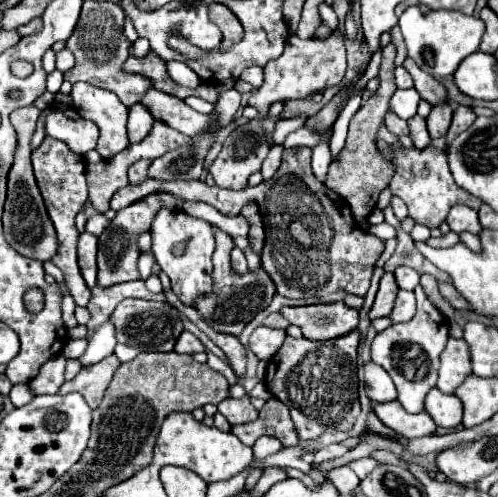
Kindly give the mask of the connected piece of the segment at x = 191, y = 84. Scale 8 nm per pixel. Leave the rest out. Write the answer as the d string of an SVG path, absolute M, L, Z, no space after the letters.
M168 61L168 73L170 77L182 85L182 87L188 87L188 89L196 89L200 85L200 79L198 75L182 61Z

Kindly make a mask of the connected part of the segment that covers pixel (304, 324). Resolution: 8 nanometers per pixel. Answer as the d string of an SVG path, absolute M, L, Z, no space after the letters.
M344 303L308 305L308 307L282 307L280 313L294 325L298 325L306 339L334 339L346 335L358 325L358 311Z

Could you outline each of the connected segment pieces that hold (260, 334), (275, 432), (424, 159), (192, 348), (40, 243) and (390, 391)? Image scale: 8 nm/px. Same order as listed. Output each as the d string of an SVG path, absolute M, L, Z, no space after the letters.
M258 327L250 337L250 349L258 355L258 359L270 359L282 345L286 331L269 327Z
M268 399L256 421L236 425L232 427L232 431L246 445L252 445L262 435L272 435L280 439L280 443L286 447L300 443L300 437L296 435L288 407L278 399Z
M432 147L398 149L392 163L396 165L396 173L390 181L390 191L392 191L392 195L400 197L408 205L408 213L416 223L422 223L426 227L438 227L446 219L452 205L464 203L476 211L482 205L482 201L478 197L474 197L472 193L464 191L462 187L458 187L454 183L442 149L432 149Z
M182 331L182 335L178 337L176 341L176 347L174 347L176 353L188 353L188 355L194 355L194 353L200 353L204 351L204 345L200 343L198 337L194 337L192 333L188 331Z
M34 105L16 109L10 113L10 123L16 129L16 137L18 137L18 145L16 145L16 155L14 155L14 163L10 167L8 173L8 195L6 195L6 205L4 205L4 235L6 241L24 257L32 257L38 261L48 261L52 259L52 255L56 253L56 231L54 225L46 213L40 189L36 185L36 177L32 171L32 161L30 161L30 153L32 153L32 135L36 129L36 119L40 115L40 109L36 109Z
M366 363L364 365L364 379L366 379L366 395L380 403L380 401L396 401L396 387L390 379L390 375L376 363Z

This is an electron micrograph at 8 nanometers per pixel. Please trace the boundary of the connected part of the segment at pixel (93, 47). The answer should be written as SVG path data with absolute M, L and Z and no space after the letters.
M84 1L80 21L68 39L68 49L76 57L76 65L64 73L64 79L70 83L86 81L90 85L108 89L118 95L118 99L132 107L136 101L140 101L152 87L152 81L144 79L142 75L128 75L124 71L124 63L128 59L130 41L124 35L124 11L122 7L102 7L100 1Z

